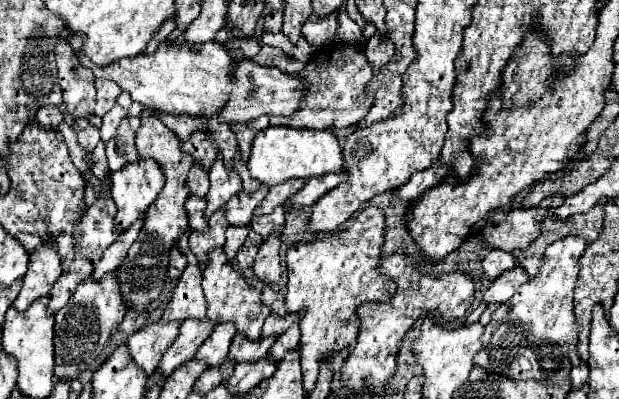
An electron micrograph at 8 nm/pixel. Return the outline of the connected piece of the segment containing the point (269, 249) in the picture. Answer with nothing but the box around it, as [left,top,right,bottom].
[254,229,282,283]

